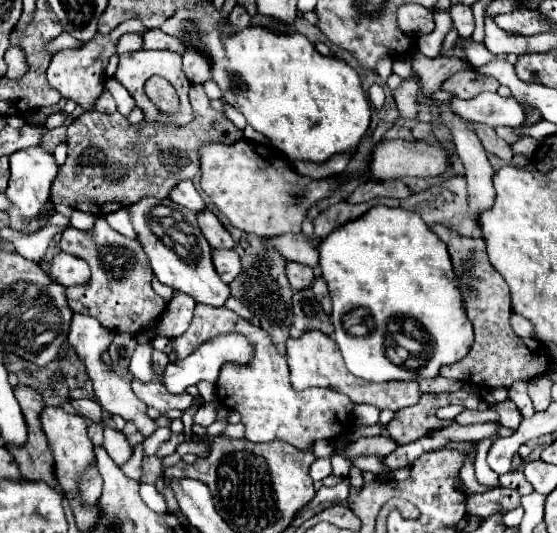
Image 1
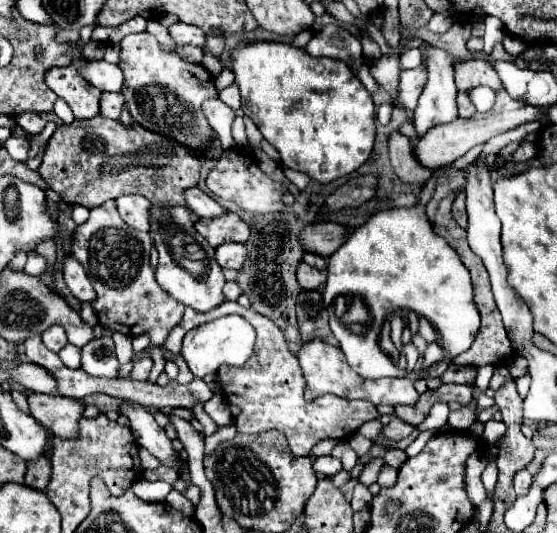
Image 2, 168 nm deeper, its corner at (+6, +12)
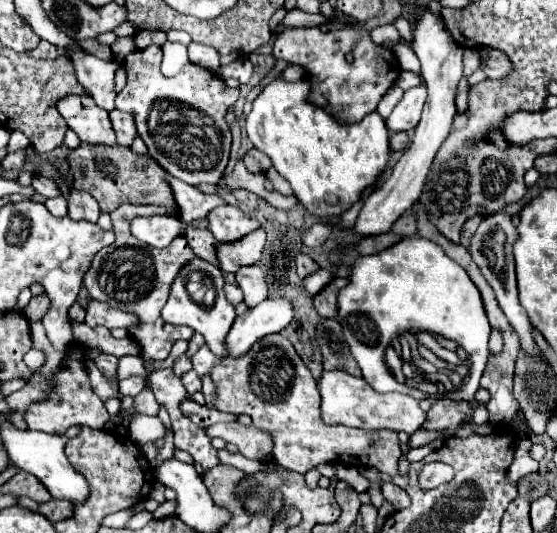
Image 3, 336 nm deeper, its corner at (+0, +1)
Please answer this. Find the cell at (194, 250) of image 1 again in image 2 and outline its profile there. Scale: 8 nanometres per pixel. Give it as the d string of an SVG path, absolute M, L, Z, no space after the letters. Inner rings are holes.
M152 206L152 228L150 236L154 238L154 244L160 254L160 262L156 268L156 280L168 296L178 300L184 306L190 306L196 312L208 312L220 306L224 302L222 286L224 286L224 274L218 262L214 260L214 248L196 234L194 224L190 222L190 214L186 208L174 206L166 208L166 214L160 206Z

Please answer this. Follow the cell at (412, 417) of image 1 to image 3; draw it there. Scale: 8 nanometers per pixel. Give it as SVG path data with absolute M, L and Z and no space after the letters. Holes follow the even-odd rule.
M438 399L432 405L432 409L428 411L428 417L426 417L422 429L428 429L428 431L444 431L444 429L462 425L470 417L472 417L472 407L470 407L468 401Z

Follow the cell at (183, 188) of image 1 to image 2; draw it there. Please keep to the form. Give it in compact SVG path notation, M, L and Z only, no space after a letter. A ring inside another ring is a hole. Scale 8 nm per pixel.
M188 188L184 192L188 206L200 216L200 218L216 218L222 216L224 212L228 212L224 206L220 206L214 198L210 198L208 194L204 194L200 188Z

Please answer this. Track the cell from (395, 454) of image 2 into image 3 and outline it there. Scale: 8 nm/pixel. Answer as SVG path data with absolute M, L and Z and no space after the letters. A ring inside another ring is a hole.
M280 333L262 337L260 347L252 347L242 359L225 359L218 369L214 369L212 381L214 381L216 393L218 393L216 407L226 413L246 413L252 417L254 427L270 433L270 437L274 441L272 455L280 465L284 465L296 473L306 473L316 465L342 461L346 465L356 465L356 467L372 465L390 477L398 475L398 459L402 453L398 447L398 443L400 443L398 433L394 433L390 429L362 431L362 429L354 429L354 427L346 427L346 425L322 423L320 411L318 411L316 379L310 375L310 371L298 357L292 343L286 337L282 337Z

